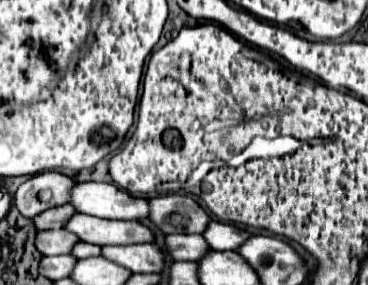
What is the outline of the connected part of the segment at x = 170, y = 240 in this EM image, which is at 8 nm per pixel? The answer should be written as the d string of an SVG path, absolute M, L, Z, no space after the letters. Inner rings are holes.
M167 235L165 253L173 261L195 261L209 251L209 245L201 235Z

